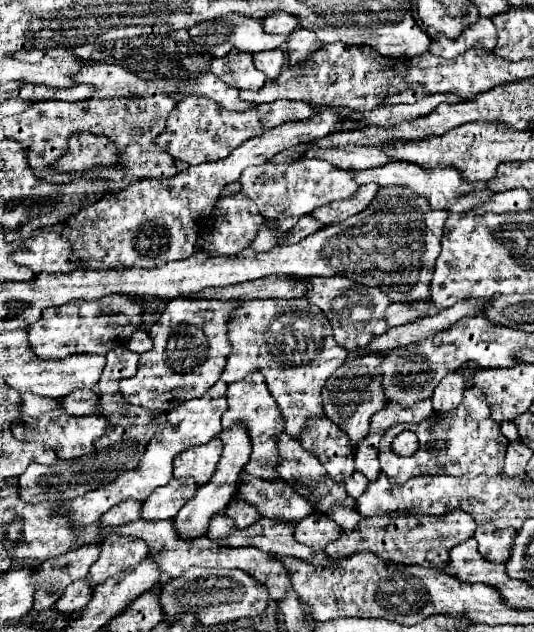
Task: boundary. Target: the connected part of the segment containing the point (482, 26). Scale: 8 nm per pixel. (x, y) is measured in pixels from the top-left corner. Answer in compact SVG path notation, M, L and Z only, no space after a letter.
M479 18L475 24L463 28L461 40L469 40L481 54L493 52L497 43L497 30L489 18Z

